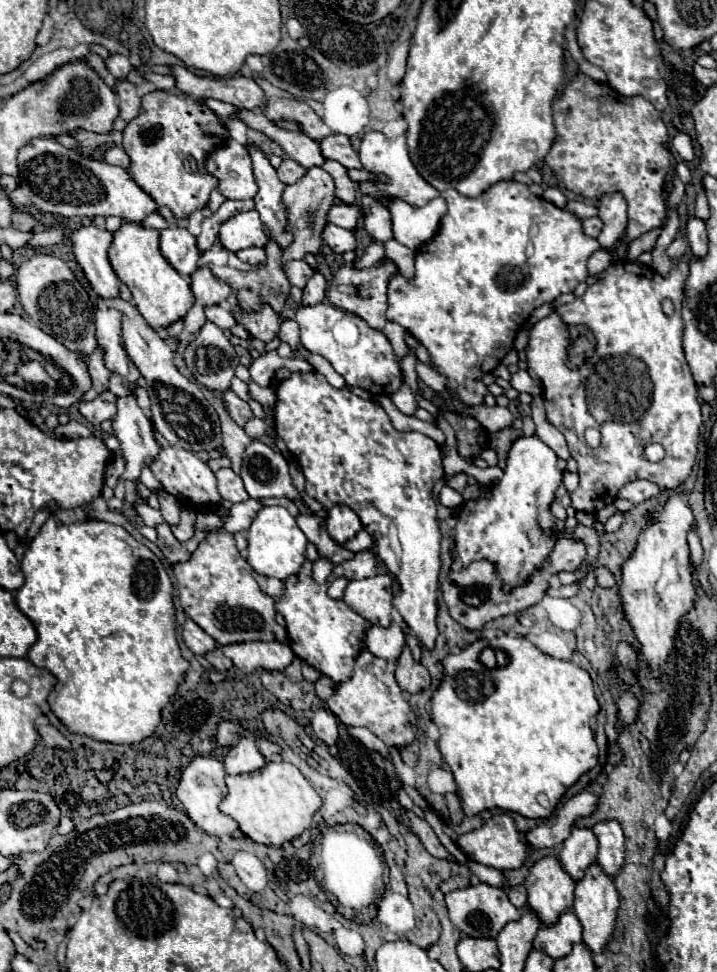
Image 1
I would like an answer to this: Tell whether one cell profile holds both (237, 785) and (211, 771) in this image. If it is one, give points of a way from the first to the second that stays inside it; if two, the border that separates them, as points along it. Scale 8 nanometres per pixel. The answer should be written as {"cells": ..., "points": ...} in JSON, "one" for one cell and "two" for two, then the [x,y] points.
{"cells":"two","points":[[227,775],[225,777],[227,794],[222,802],[220,802],[219,809],[222,814],[230,816],[230,818],[233,818],[238,823],[239,832]]}

